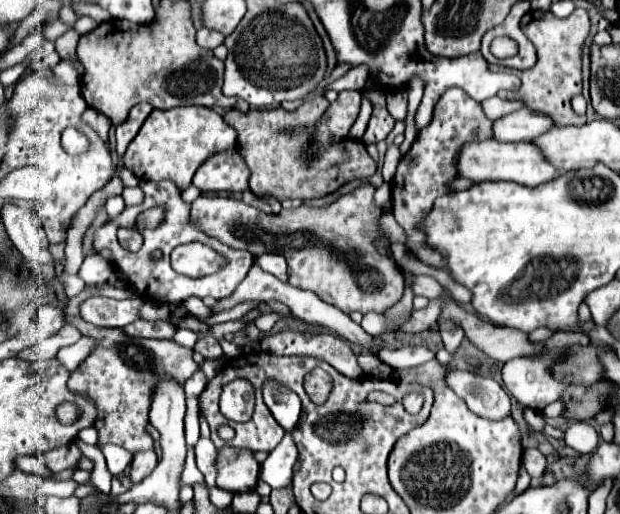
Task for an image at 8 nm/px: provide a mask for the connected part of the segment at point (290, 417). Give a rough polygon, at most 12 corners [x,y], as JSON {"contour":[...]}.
{"contour":[[274,378],[262,384],[264,404],[290,432],[300,418],[298,394]]}

